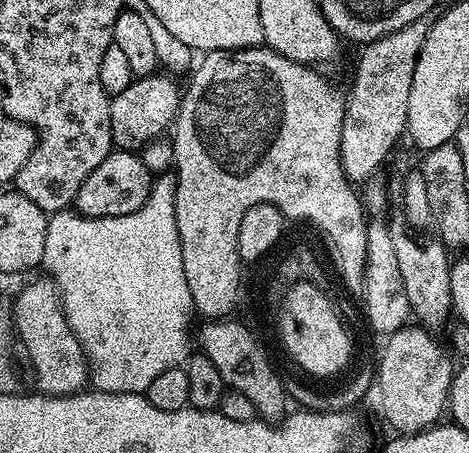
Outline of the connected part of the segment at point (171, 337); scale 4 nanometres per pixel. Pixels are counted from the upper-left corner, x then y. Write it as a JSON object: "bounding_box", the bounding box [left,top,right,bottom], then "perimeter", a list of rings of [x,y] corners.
{"bounding_box":[43,172,195,394],"perimeter":[[[165,172],[154,181],[151,192],[143,204],[135,212],[127,216],[111,216],[110,218],[88,218],[74,212],[72,209],[60,210],[52,215],[47,224],[47,244],[43,244],[43,270],[61,295],[61,307],[65,309],[67,324],[71,332],[79,340],[86,358],[89,359],[89,380],[92,389],[111,392],[112,394],[144,394],[147,388],[151,388],[152,382],[163,372],[171,372],[176,366],[184,367],[191,353],[191,330],[189,334],[189,321],[195,318],[193,301],[191,300],[191,288],[187,288],[187,276],[183,272],[183,252],[179,240],[179,228],[175,224],[175,188],[177,179],[172,173]]]}

